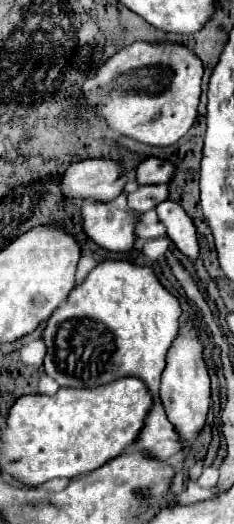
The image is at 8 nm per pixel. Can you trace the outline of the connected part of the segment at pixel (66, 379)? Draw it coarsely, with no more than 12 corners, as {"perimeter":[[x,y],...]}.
{"perimeter":[[103,261],[41,335],[59,387],[121,377],[153,407],[135,445],[179,435],[159,377],[181,307],[149,267]]}

